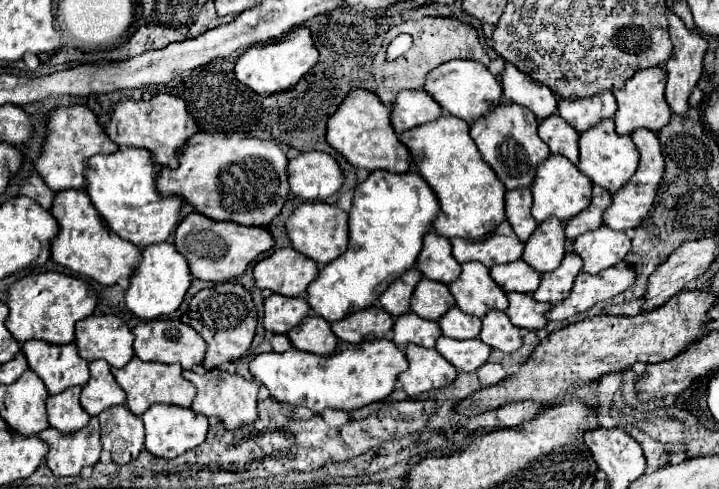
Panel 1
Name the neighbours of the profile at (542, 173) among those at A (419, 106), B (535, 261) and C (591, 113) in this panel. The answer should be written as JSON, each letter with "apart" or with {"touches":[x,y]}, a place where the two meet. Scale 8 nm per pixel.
{"A":"apart","B":{"touches":[552,217]},"C":"apart"}

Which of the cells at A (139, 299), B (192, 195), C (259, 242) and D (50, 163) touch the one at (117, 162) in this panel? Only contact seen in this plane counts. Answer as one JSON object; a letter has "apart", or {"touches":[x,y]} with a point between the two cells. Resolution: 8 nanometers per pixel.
{"A":{"touches":[156,242]},"B":{"touches":[161,194]},"C":{"touches":[174,230]},"D":{"touches":[87,162]}}

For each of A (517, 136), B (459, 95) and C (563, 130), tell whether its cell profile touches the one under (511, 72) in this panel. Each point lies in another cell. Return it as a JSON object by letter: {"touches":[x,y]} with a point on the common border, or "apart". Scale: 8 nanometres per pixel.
{"A":{"touches":[522,106]},"B":{"touches":[501,88]},"C":{"touches":[548,116]}}

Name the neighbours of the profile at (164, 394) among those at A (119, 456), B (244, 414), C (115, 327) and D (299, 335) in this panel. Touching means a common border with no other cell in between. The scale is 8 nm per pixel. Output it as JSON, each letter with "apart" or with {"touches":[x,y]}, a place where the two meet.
{"A":{"touches":[131,411]},"B":{"touches":[192,385]},"C":{"touches":[123,366]},"D":"apart"}

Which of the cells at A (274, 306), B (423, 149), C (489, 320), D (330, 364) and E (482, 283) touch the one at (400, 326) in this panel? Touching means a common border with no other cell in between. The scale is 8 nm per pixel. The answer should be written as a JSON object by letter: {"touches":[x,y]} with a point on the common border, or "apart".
{"A":"apart","B":"apart","C":"apart","D":{"touches":[396,344]},"E":"apart"}

